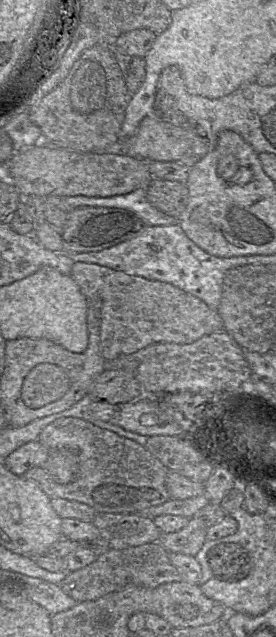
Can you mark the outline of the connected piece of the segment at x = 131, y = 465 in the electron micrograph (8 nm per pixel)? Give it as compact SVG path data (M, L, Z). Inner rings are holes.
M64 417L47 425L37 439L48 449L78 450L79 472L75 480L67 484L56 482L43 468L34 467L27 470L23 478L35 481L49 498L62 498L77 501L92 507L97 513L133 514L141 513L152 506L165 503L170 499L166 487L168 469L142 445L121 437L116 433L99 428L94 424L73 417Z

